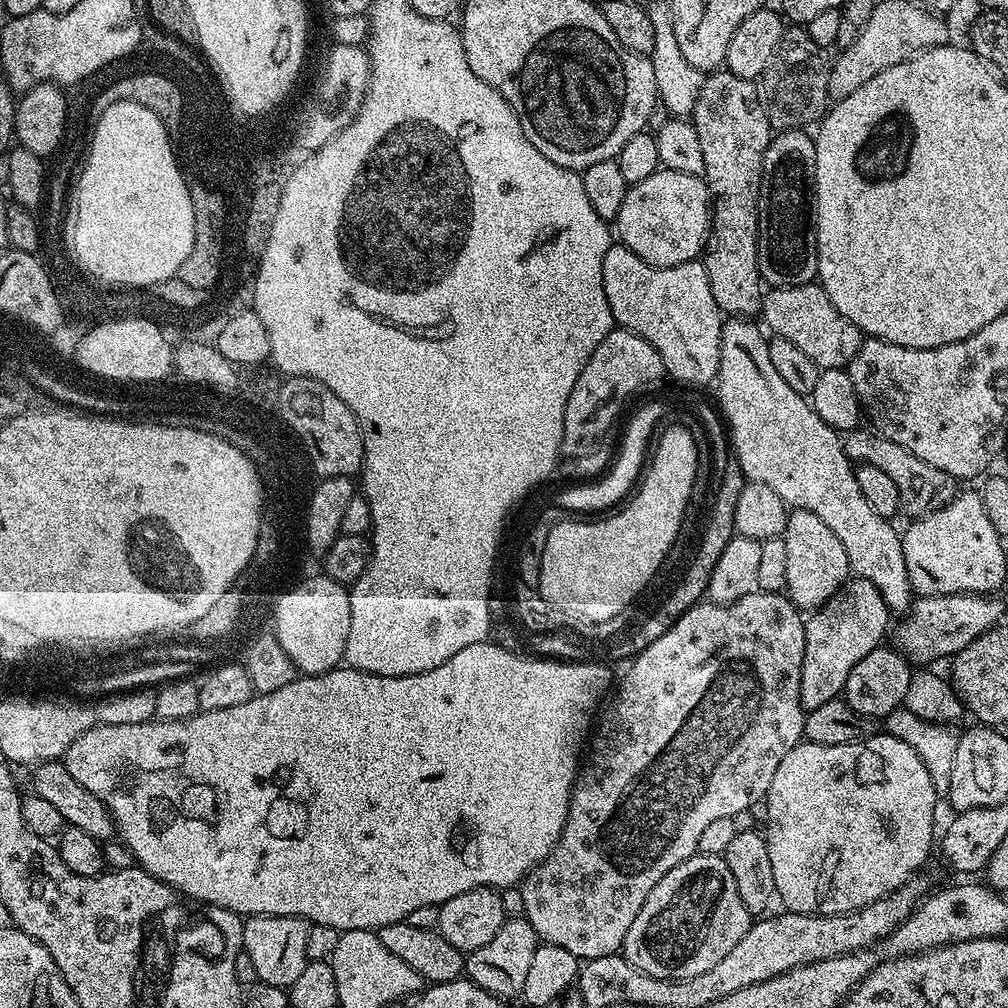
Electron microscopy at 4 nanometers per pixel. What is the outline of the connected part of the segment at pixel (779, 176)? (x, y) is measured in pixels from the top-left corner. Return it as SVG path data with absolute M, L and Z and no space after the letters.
M804 130L777 131L762 162L758 198L758 270L765 285L785 288L811 284L817 279L815 186L815 139Z

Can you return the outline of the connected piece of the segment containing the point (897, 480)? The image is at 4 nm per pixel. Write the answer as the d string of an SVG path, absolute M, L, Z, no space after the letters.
M857 426L853 430L849 431L847 435L843 437L844 441L844 453L848 455L848 459L853 462L859 462L861 464L869 464L870 466L878 466L882 470L886 470L886 474L890 474L891 480L894 482L894 486L898 486L898 494L900 495L900 506L901 509L906 513L909 512L909 517L919 518L921 516L926 515L928 512L933 512L934 510L938 510L942 506L946 506L949 504L954 497L956 497L956 493L958 491L958 481L956 477L951 476L950 474L946 474L946 470L938 470L938 466L930 466L930 462L922 462L922 458L914 458L914 454L910 454L910 450L906 450L902 446L898 446L898 442L890 442L890 438L886 438L885 436L881 436L879 432L873 430L868 426Z

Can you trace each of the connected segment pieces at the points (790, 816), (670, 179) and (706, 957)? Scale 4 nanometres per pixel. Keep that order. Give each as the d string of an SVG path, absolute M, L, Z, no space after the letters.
M877 734L871 736L868 740L859 740L853 744L846 746L822 746L821 744L809 744L801 742L793 746L790 754L786 754L786 758L782 758L782 762L778 762L778 771L774 773L774 782L770 782L770 790L766 797L766 805L768 804L768 832L766 831L766 839L768 841L768 849L770 850L770 866L774 870L774 886L776 887L776 896L781 900L783 907L790 912L801 912L802 914L810 914L811 916L836 916L839 912L856 912L860 908L873 904L878 898L888 896L894 890L898 890L903 884L909 883L913 879L912 876L924 863L928 860L932 848L934 852L934 837L936 832L936 795L938 789L936 783L930 778L930 770L926 770L926 766L922 762L922 758L918 758L918 754L907 744L902 742L902 738L894 738L887 734Z
M665 167L629 187L626 198L622 198L622 210L618 210L614 221L619 243L638 254L642 262L659 268L697 259L704 251L709 227L708 185L699 176Z
M697 854L674 866L674 870L667 872L662 882L658 882L658 886L650 890L646 902L642 902L642 910L638 910L638 918L634 918L630 930L626 930L622 955L630 962L630 966L654 978L694 978L698 974L706 974L706 970L722 962L722 958L726 958L726 954L730 954L730 950L738 946L742 934L746 934L749 923L750 917L738 894L734 874L730 874L730 866L724 861L723 855Z

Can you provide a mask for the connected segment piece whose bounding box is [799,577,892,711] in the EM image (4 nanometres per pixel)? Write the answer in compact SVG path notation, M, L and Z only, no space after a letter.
M855 577L833 595L805 621L802 677L799 698L805 711L817 709L823 703L837 699L844 691L850 672L870 651L883 643L891 612L885 599L872 582Z

